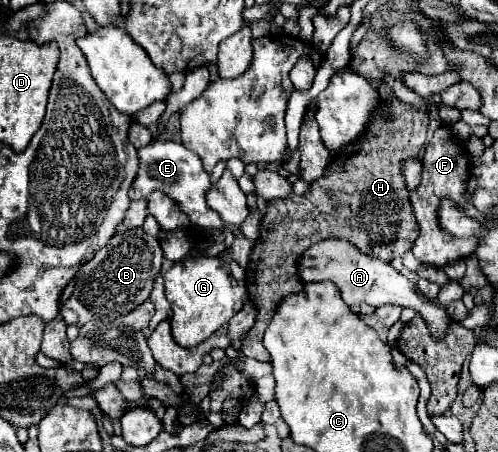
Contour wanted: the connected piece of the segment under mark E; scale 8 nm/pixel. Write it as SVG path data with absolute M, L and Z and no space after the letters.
M156 139L146 149L138 151L138 159L140 159L140 167L138 167L138 175L132 185L144 197L156 189L162 193L168 193L170 197L174 197L174 201L178 201L180 209L190 217L190 223L196 229L202 229L202 231L204 229L222 229L222 227L226 227L230 231L238 229L236 225L222 223L218 213L208 209L206 191L210 189L210 175L204 171L200 157L196 153L190 153L190 149L186 149L182 143Z

